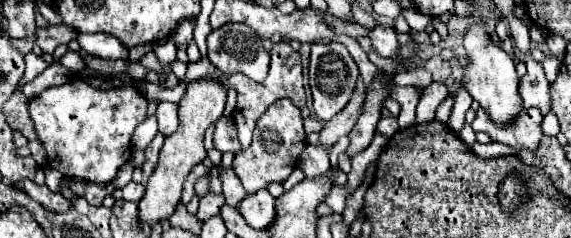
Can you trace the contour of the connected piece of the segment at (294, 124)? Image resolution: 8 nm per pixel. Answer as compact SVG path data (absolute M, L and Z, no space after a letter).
M282 98L282 100L274 102L262 114L262 120L258 120L258 124L254 128L254 140L252 140L250 148L240 150L236 154L232 168L238 174L238 178L242 180L242 186L246 188L246 192L250 194L260 188L266 188L268 182L286 180L292 174L294 166L298 164L298 158L304 148L306 148L306 132L302 126L300 110L288 98Z

